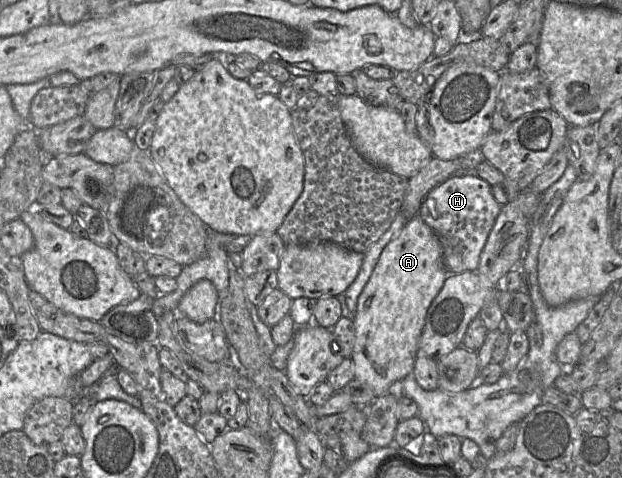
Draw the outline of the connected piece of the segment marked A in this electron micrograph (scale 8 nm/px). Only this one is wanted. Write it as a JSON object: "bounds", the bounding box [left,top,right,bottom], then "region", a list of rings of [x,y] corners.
{"bounds":[350,215,449,397],"region":[[[419,215],[383,249],[358,297],[350,356],[355,378],[366,383],[375,397],[386,394],[394,382],[413,371],[427,311],[449,274],[436,234]]]}

